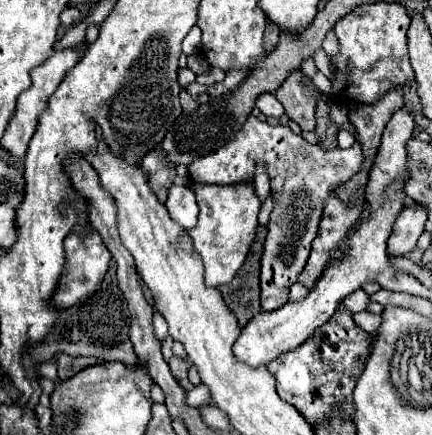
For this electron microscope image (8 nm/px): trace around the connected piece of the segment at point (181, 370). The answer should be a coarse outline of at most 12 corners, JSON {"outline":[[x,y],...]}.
{"outline":[[177,356],[169,360],[175,380],[185,390],[193,384],[187,380],[191,362]]}

